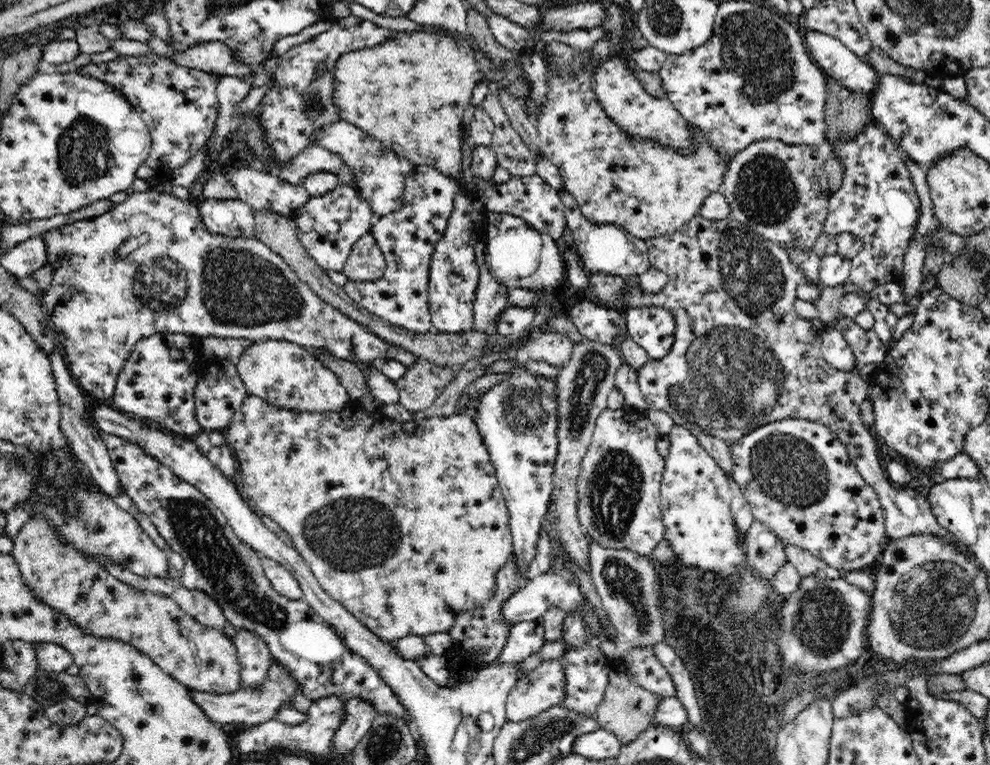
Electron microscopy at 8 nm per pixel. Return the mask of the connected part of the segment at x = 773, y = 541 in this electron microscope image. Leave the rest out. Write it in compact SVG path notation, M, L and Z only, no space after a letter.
M754 522L754 526L746 532L746 558L754 570L772 580L774 574L788 564L786 542L768 526Z

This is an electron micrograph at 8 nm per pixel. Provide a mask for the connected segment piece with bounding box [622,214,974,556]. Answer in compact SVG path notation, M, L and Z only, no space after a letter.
M700 214L694 216L694 220L690 220L678 232L646 240L646 244L652 268L662 270L670 278L670 282L660 294L650 294L640 288L640 276L630 276L626 278L622 302L626 302L626 308L630 310L646 306L666 308L670 314L674 314L676 320L674 344L670 354L664 358L648 360L638 370L638 384L650 410L662 410L674 420L674 424L688 428L694 434L702 432L720 438L730 446L752 430L786 418L824 424L846 446L860 476L878 494L878 500L886 514L884 524L890 540L900 540L914 534L932 534L954 544L956 550L974 556L974 552L958 542L948 528L938 524L938 518L934 516L934 512L930 512L928 502L918 492L892 484L882 472L874 438L868 432L868 426L862 424L860 410L860 404L868 400L870 384L860 376L860 372L842 372L838 368L832 368L824 360L822 338L828 332L830 324L822 322L820 316L814 320L806 320L796 314L796 290L806 282L806 274L802 274L802 270L794 266L788 252L780 244L756 234L752 228L740 224L732 216L726 220L708 220Z

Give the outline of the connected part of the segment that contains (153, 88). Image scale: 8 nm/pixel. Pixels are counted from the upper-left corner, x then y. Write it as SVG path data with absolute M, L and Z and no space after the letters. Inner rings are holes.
M150 54L122 56L120 62L108 64L88 64L80 70L80 74L90 74L116 86L132 104L132 108L140 114L148 132L152 134L152 152L148 154L148 160L140 166L136 178L148 182L170 178L172 172L188 166L216 132L216 124L220 118L220 100L216 84L220 76L214 72L196 72L192 68L170 62L168 56Z

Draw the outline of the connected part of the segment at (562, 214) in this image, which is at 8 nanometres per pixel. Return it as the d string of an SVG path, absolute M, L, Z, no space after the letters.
M522 176L522 178L514 178L510 182L506 182L506 184L496 184L494 182L492 186L488 186L482 192L482 204L492 214L512 214L512 216L520 216L536 232L544 232L544 234L556 238L558 242L562 242L564 230L568 228L566 208L564 208L564 202L560 198L560 192L554 190L540 176Z

